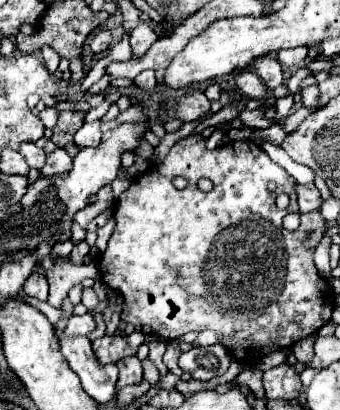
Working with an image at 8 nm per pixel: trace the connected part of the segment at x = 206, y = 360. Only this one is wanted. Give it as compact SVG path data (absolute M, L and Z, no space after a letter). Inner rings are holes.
M215 344L215 346L193 346L189 352L181 354L179 358L179 368L183 372L189 372L195 380L211 380L215 376L221 376L227 372L231 362L229 352Z

